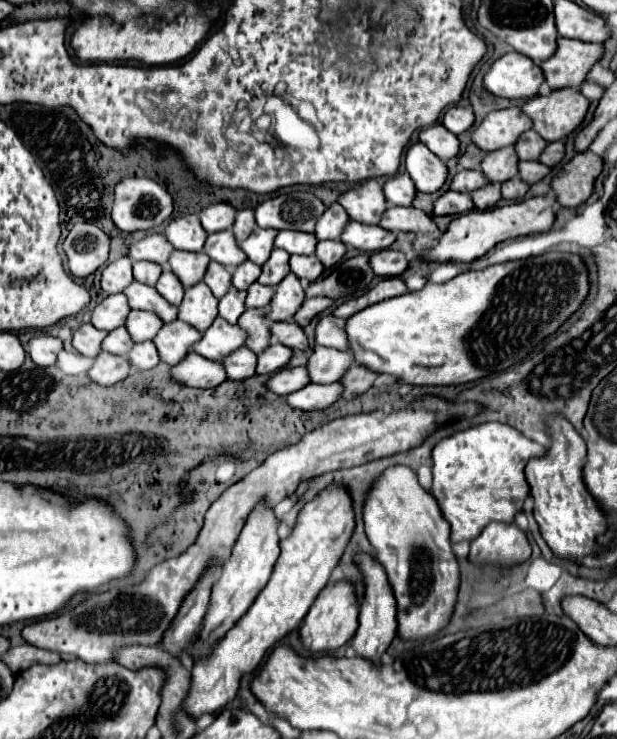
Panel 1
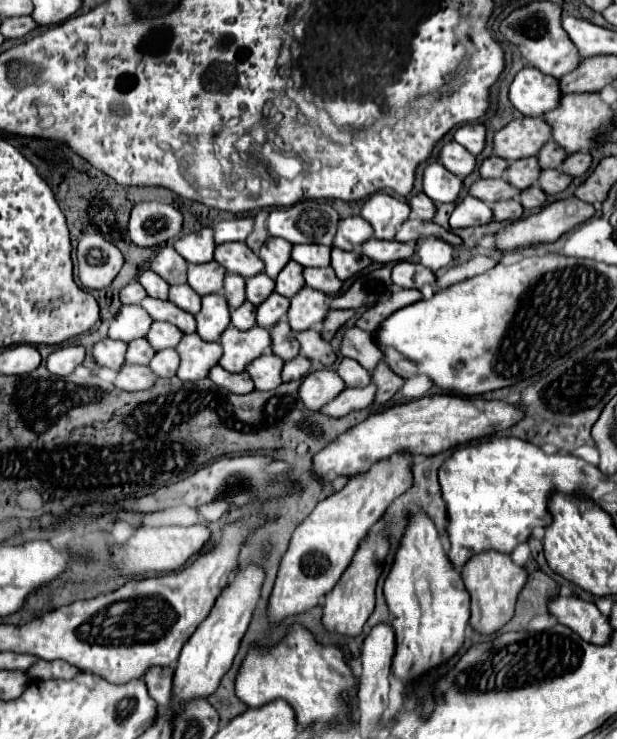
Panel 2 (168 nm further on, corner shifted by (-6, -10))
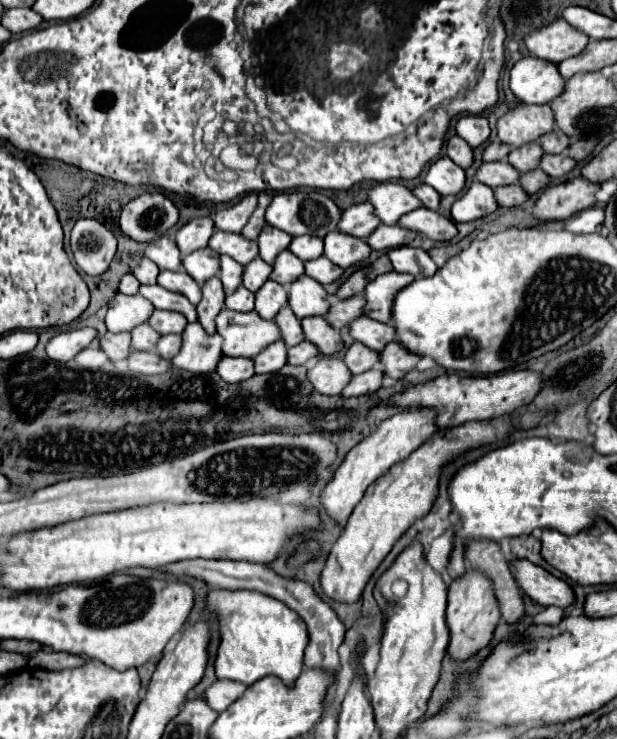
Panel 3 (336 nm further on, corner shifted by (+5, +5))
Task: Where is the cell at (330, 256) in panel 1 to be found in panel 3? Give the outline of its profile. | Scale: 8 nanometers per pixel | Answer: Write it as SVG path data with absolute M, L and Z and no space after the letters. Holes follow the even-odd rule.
M340 230L326 234L324 238L324 256L330 258L340 268L350 268L352 264L358 264L370 256L372 248L350 234L344 234Z

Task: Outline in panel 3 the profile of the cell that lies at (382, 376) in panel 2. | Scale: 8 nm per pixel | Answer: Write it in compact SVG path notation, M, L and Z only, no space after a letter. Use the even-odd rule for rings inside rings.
M390 342L386 344L386 348L382 350L382 370L386 376L390 378L402 378L406 372L414 370L418 364L420 356L414 352L406 352L406 348L400 342Z

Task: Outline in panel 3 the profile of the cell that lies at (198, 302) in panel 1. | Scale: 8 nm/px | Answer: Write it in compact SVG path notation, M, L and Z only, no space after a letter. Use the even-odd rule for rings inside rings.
M210 278L208 282L204 282L202 286L202 300L196 306L198 310L198 322L202 324L202 328L208 334L216 334L216 326L214 326L214 318L218 316L218 312L224 308L224 290L220 284L220 278Z

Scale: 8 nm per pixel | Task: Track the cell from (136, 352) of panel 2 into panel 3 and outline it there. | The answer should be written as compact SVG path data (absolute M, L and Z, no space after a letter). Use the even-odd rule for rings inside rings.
M140 324L132 332L132 348L134 350L154 350L156 340L160 340L160 334L150 328L150 324Z

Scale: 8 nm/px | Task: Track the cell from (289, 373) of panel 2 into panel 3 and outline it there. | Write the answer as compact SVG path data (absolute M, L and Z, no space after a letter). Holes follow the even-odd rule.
M308 340L288 348L288 364L292 364L292 366L308 364L308 362L312 362L318 356L320 356L320 350L316 346L312 346Z

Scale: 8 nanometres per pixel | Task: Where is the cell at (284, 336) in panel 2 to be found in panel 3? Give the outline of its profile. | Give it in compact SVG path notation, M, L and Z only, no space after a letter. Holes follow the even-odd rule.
M284 306L278 312L274 322L282 330L282 340L286 342L286 346L294 346L294 344L300 344L304 340L304 332L300 328L300 320L294 316L294 312L288 306Z

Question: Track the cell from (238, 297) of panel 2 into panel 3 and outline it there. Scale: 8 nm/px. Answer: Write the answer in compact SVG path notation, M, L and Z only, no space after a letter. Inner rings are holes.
M220 256L220 280L224 284L224 292L232 294L242 284L244 266L228 256Z

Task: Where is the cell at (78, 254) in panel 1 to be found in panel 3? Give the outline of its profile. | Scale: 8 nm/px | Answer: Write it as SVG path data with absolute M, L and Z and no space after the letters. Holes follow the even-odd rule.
M82 218L74 224L70 244L76 264L88 276L104 274L116 254L116 236L94 218Z

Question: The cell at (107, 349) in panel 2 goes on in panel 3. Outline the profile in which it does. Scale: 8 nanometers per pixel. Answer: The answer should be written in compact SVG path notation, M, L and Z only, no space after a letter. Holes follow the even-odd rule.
M108 332L106 336L100 338L100 346L106 352L106 356L110 360L114 360L114 362L126 360L128 354L132 352L132 348L130 348L130 334L128 332L120 332L120 334Z

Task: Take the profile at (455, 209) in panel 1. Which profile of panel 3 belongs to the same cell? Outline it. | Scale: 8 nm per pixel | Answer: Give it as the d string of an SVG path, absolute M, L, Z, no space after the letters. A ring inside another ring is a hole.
M472 182L472 186L454 202L452 218L456 222L472 222L496 212L496 196L490 186Z

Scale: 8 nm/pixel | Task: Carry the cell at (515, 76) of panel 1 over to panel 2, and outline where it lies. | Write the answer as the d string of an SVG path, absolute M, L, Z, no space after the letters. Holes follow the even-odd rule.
M523 67L509 85L509 101L527 117L541 117L561 99L559 81L535 67Z

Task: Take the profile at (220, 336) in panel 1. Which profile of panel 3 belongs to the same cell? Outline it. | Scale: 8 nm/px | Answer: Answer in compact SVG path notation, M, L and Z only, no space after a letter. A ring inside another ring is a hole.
M224 308L216 316L216 328L218 334L224 338L222 350L226 356L254 358L268 344L282 338L276 324L260 318L254 310L244 314Z

